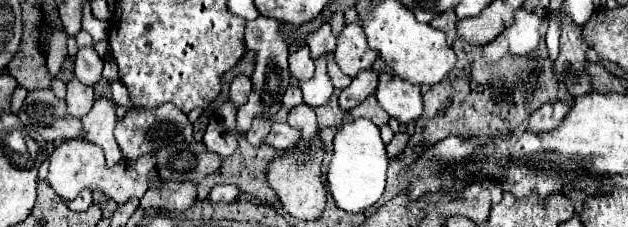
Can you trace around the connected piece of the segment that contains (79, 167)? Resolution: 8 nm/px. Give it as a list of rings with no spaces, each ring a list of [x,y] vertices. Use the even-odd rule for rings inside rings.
[[[67,140],[51,154],[47,182],[65,202],[75,200],[79,196],[79,192],[83,192],[87,188],[91,192],[95,192],[95,190],[103,192],[117,204],[125,204],[133,196],[141,198],[149,190],[149,186],[157,188],[157,184],[159,184],[157,174],[155,174],[155,162],[149,154],[139,156],[135,162],[121,160],[119,164],[109,168],[105,162],[103,150],[97,144],[91,144],[87,140]]]

